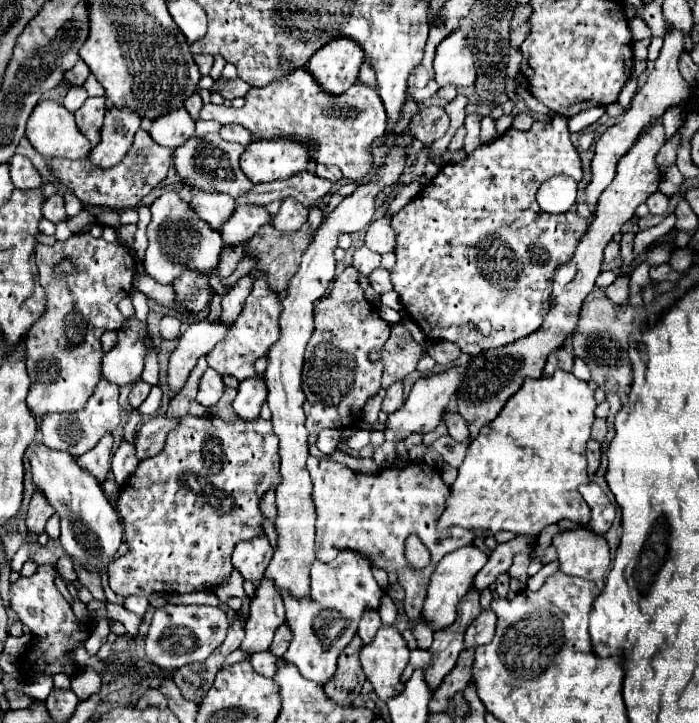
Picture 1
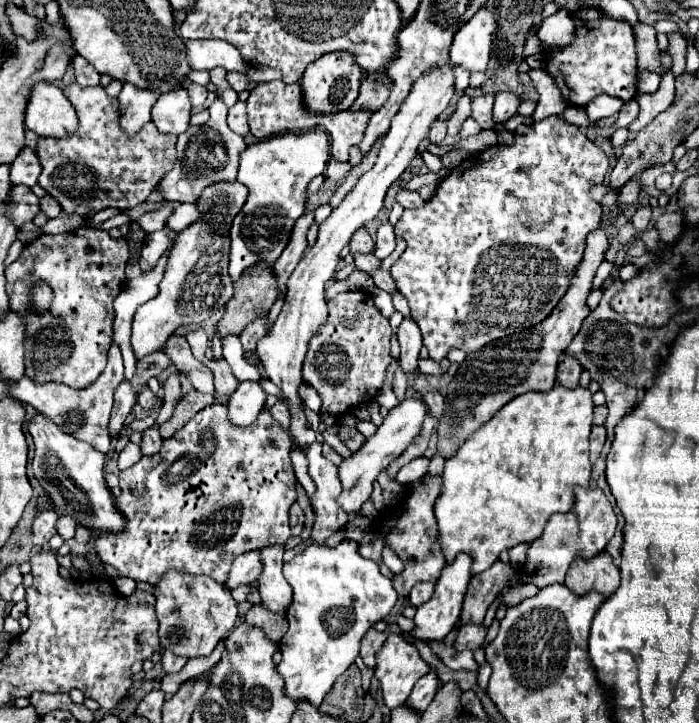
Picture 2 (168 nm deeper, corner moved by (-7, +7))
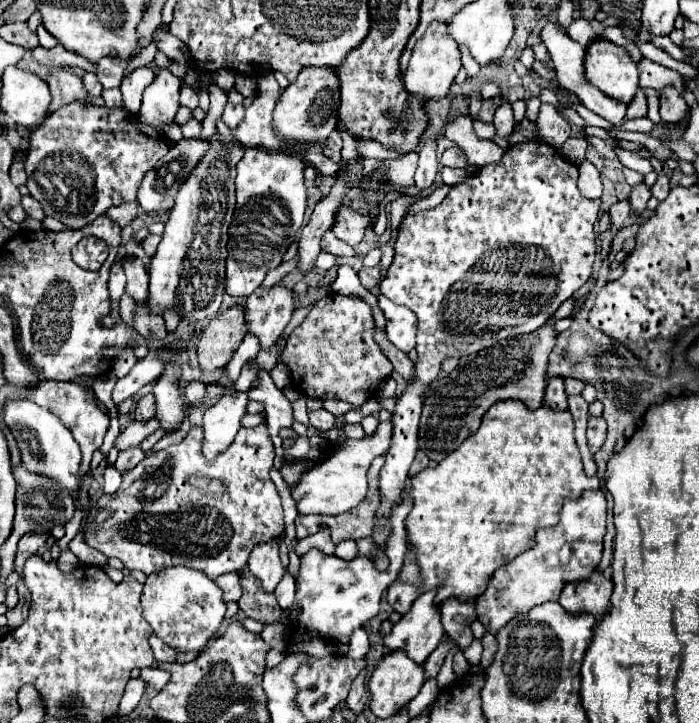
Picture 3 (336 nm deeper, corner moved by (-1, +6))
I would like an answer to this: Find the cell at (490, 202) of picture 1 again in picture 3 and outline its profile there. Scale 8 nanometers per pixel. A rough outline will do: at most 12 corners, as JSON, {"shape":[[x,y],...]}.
{"shape":[[543,141],[409,213],[379,289],[419,317],[375,561],[447,357],[533,333],[591,275],[599,203]]}

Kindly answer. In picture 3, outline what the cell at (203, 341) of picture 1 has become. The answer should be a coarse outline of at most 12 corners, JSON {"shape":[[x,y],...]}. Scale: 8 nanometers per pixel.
{"shape":[[157,419],[133,421],[119,433],[113,447],[125,451],[159,429]]}

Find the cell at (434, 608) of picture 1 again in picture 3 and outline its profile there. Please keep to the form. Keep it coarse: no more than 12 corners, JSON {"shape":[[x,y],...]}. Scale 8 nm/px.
{"shape":[[423,593],[383,639],[383,655],[423,663],[445,631]]}

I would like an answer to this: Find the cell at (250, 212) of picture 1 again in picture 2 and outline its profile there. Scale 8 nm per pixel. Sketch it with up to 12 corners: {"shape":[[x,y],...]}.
{"shape":[[285,132],[241,152],[249,196],[229,276],[273,264],[329,162],[329,136]]}

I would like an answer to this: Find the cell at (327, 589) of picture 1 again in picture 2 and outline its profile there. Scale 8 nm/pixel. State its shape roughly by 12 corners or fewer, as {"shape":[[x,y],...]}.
{"shape":[[355,540],[283,564],[277,670],[321,704],[397,602]]}

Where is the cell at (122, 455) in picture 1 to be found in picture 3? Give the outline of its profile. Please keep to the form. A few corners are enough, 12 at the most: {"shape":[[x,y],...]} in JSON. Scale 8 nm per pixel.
{"shape":[[105,467],[103,493],[115,493],[121,485],[121,473]]}

